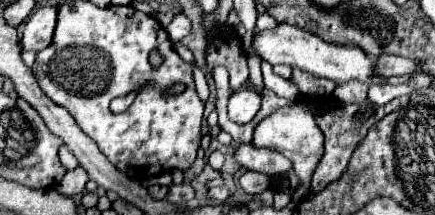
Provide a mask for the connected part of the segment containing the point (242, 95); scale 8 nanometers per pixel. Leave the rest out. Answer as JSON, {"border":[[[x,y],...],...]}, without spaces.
{"border":[[[237,90],[229,98],[229,118],[237,124],[249,122],[261,108],[261,94],[257,90]]]}

